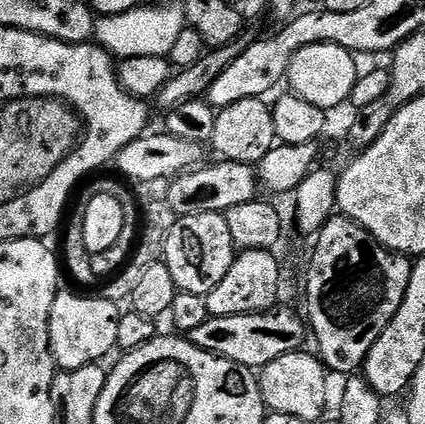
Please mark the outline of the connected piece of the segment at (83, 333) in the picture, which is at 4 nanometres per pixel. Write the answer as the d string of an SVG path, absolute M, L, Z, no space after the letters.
M57 291L54 298L54 306L50 306L50 350L53 358L56 359L57 369L78 370L78 366L86 366L103 361L103 356L108 356L116 348L118 338L118 322L122 312L117 301L106 300L103 295L96 296L75 296L72 292Z

